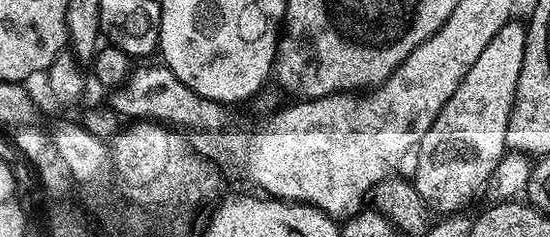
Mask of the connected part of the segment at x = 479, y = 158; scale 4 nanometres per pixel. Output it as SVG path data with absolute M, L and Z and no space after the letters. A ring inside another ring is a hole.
M515 18L508 20L505 26L501 26L501 30L497 30L497 34L493 34L489 46L485 46L485 50L481 50L481 55L477 57L477 62L469 66L469 74L465 74L461 86L453 90L453 98L445 102L433 126L425 130L419 147L414 149L414 186L421 194L423 201L436 213L459 214L467 210L463 208L469 207L486 188L488 190L498 164L508 151L507 127L511 117L511 107L515 101L517 78L521 74L521 62L525 58L525 42L527 41L527 29L522 23L519 25L517 20Z

